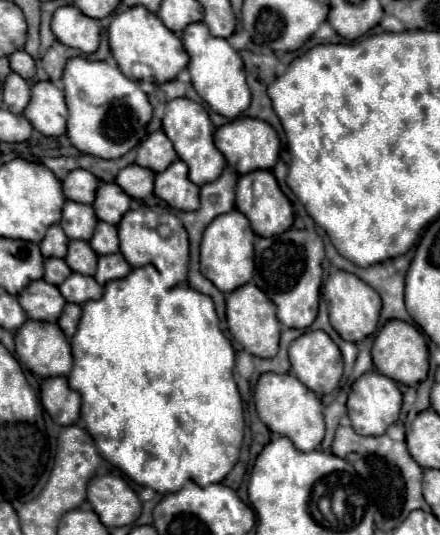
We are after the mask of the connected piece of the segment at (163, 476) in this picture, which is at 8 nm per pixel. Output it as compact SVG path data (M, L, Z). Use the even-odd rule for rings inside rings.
M151 264L141 266L141 268L133 268L129 276L125 276L121 280L111 280L109 284L105 284L105 294L99 300L89 300L83 304L83 316L81 316L77 334L71 340L71 346L73 346L75 364L73 364L71 374L67 376L69 386L81 394L81 400L83 400L81 402L81 418L83 418L89 434L93 436L97 450L113 466L121 468L137 484L149 486L161 494L181 490L187 480L193 480L201 486L215 484L215 482L221 482L231 472L231 468L235 466L235 462L239 458L239 448L241 448L239 444L243 442L243 426L245 426L243 404L241 404L237 384L233 380L235 350L219 328L219 318L215 314L215 306L213 306L213 300L209 296L205 296L205 294L201 294L189 286L187 288L175 286L171 290L163 288L159 282L159 272Z

